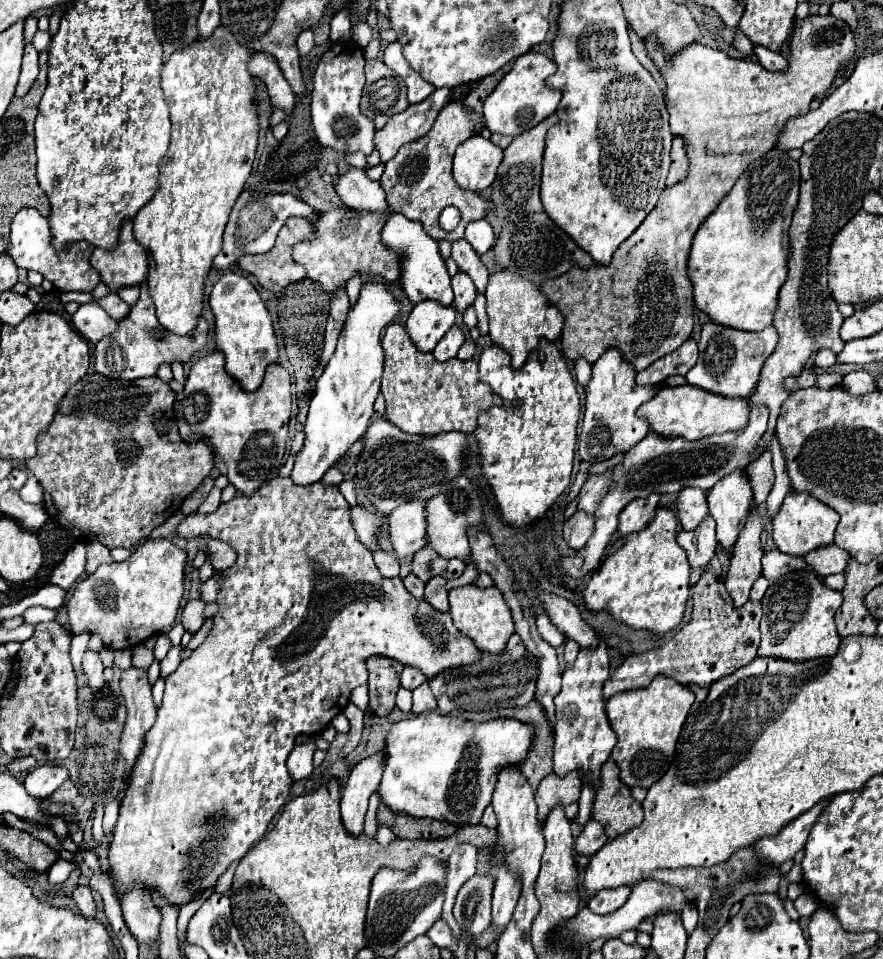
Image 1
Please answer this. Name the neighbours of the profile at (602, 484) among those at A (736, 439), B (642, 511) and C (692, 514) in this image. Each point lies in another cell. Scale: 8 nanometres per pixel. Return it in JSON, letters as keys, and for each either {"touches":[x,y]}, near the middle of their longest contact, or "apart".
{"A":{"touches":[605,494]},"B":"apart","C":"apart"}

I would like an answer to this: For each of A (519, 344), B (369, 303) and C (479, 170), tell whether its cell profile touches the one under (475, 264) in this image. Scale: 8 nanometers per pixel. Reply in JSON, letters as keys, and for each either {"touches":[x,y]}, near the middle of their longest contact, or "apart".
{"A":{"touches":[487,284]},"B":"apart","C":"apart"}

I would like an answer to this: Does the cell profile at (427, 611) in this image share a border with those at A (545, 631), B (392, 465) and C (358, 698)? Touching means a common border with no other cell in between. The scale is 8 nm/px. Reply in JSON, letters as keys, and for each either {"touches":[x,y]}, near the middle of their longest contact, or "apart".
{"A":"apart","B":"apart","C":{"touches":[353,690]}}

